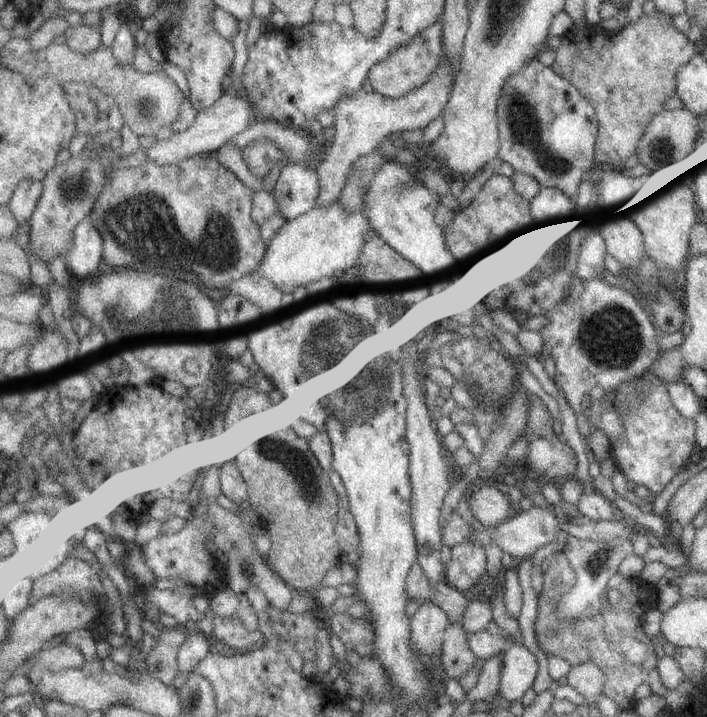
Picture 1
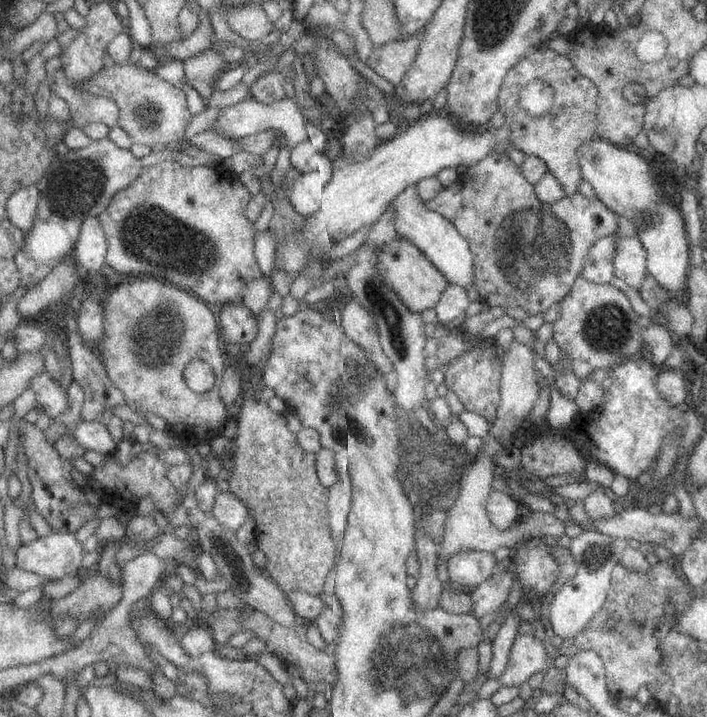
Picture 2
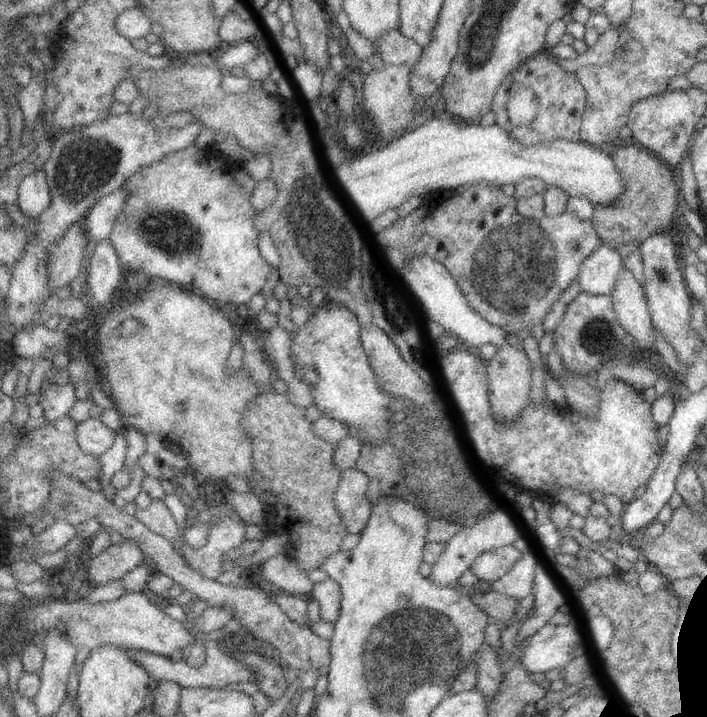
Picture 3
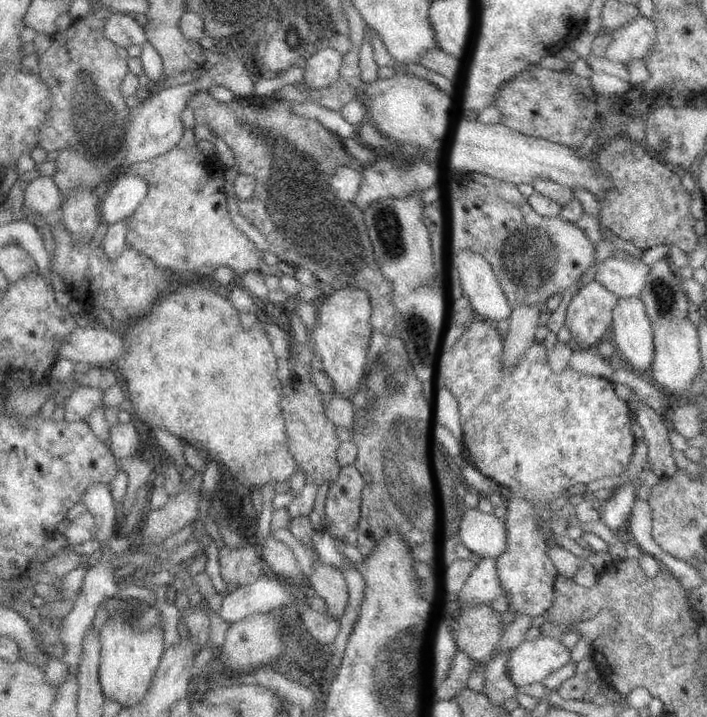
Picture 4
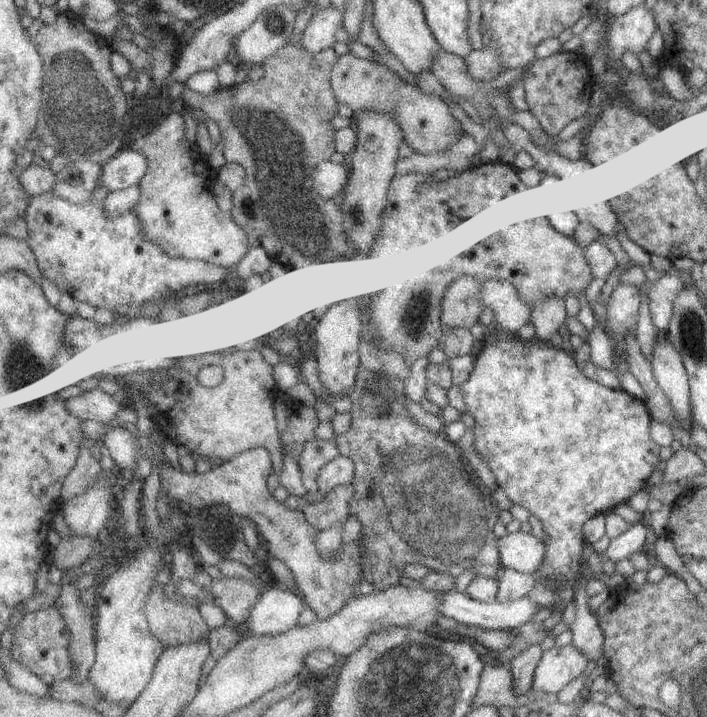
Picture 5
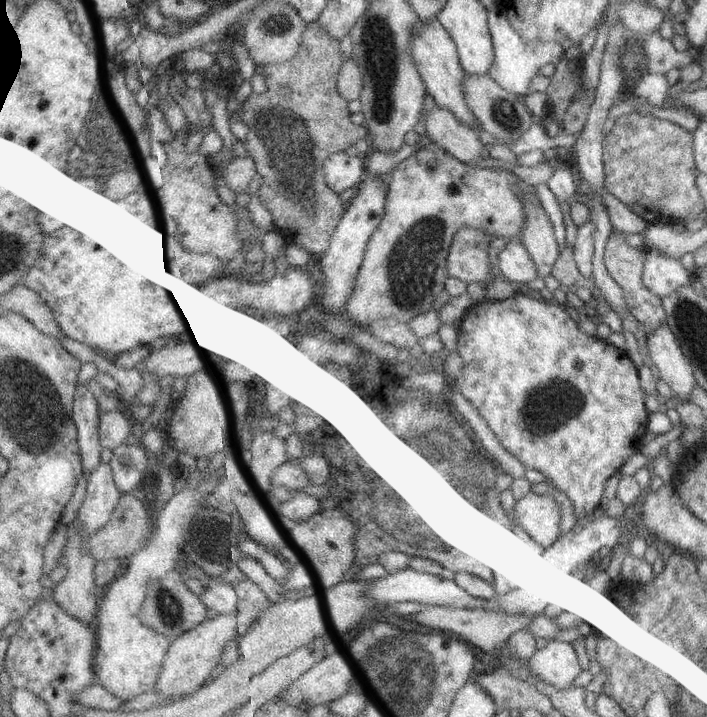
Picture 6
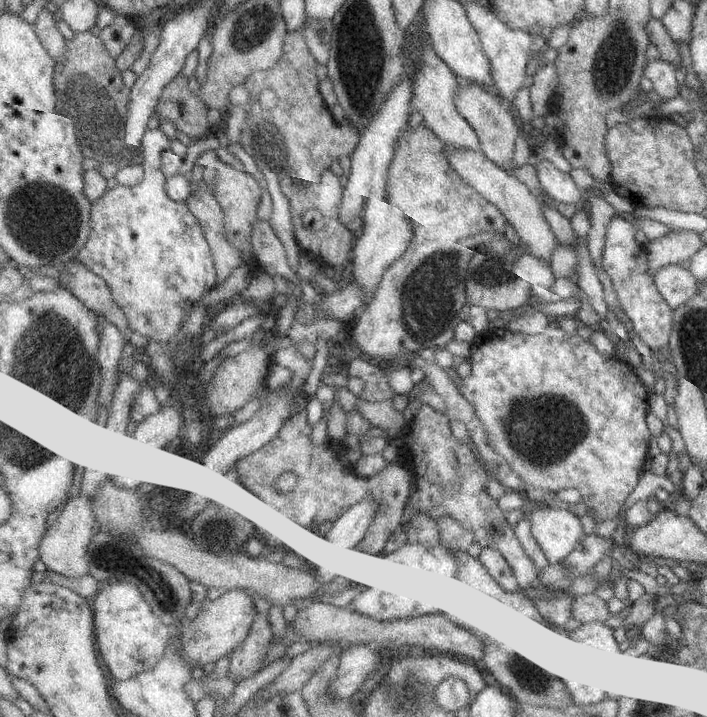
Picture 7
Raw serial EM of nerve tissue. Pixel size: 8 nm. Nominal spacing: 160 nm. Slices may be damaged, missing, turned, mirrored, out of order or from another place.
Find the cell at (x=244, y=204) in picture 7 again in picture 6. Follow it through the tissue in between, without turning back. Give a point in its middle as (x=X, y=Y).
(x=238, y=174)

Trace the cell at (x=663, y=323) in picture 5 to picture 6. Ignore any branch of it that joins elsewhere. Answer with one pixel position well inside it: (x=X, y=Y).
(x=663, y=275)

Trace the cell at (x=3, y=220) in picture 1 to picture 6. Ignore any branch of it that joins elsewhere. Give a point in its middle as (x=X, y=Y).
(x=24, y=299)

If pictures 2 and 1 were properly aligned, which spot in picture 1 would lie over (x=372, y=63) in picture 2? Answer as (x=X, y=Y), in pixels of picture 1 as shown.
(x=373, y=79)

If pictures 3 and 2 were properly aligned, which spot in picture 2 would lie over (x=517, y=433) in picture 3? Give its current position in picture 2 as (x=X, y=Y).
(x=526, y=409)

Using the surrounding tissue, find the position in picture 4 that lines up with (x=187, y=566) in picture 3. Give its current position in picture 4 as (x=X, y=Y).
(x=201, y=562)

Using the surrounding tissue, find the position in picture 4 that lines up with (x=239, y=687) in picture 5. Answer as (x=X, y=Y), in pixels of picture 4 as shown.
(x=241, y=662)

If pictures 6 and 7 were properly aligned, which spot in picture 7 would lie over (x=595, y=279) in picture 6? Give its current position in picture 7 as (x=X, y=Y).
(x=596, y=284)

